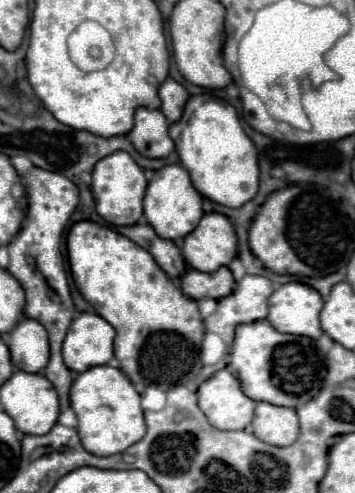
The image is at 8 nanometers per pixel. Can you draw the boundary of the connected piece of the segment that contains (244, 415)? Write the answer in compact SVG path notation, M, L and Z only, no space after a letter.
M221 369L203 381L197 397L207 421L221 431L247 429L253 421L255 401L243 395L239 379L229 369Z

